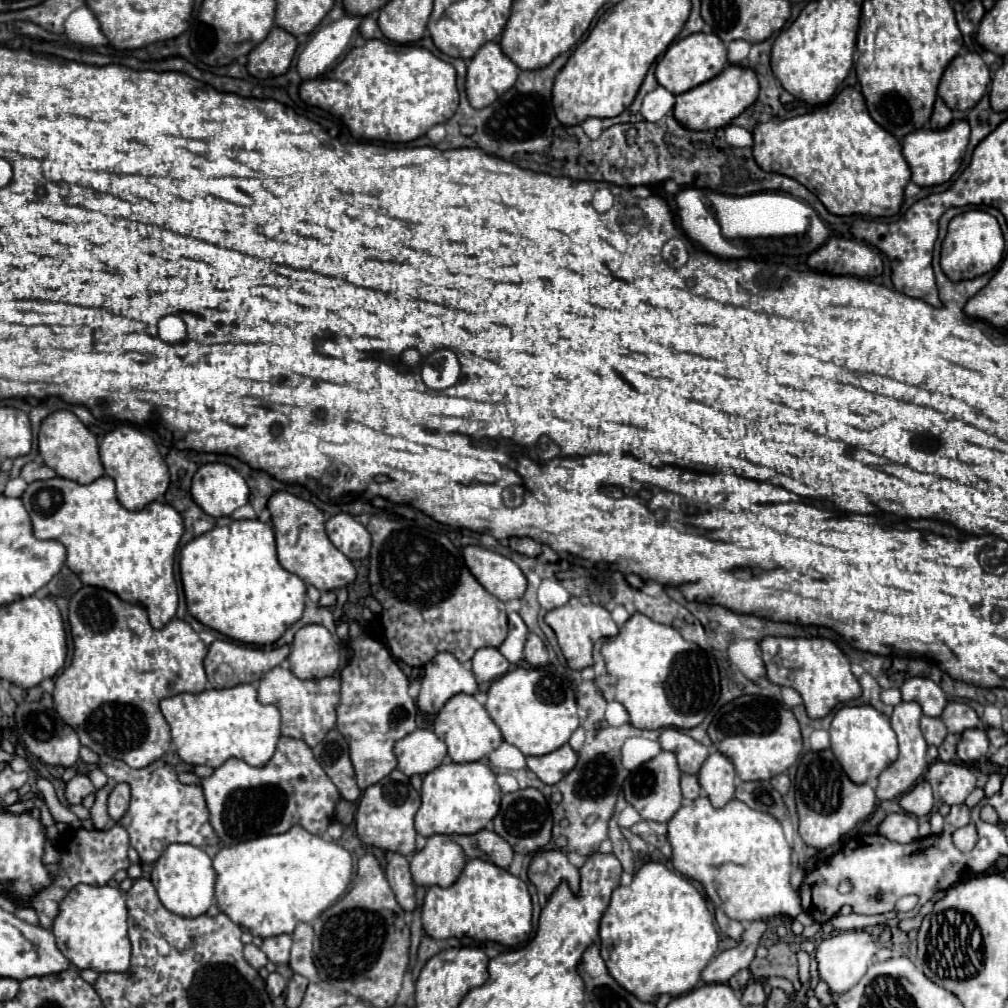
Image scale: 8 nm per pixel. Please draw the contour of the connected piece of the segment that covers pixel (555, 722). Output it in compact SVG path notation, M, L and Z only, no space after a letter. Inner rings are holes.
M517 667L495 679L487 691L485 709L501 729L503 739L509 745L515 745L525 757L547 755L559 749L579 727L577 701L571 683L543 669Z

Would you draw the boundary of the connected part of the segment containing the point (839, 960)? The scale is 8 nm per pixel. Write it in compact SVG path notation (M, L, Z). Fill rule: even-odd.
M847 931L841 935L833 935L825 941L815 951L817 963L819 963L819 979L829 985L829 989L837 995L847 993L859 979L865 975L869 963L873 961L873 955L877 953L877 945L873 943L873 937L869 933L855 933Z

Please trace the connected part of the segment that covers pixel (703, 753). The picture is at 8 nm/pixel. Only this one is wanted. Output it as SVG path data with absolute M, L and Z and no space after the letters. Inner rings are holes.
M671 727L663 729L659 737L659 745L663 751L671 751L677 755L679 769L681 773L687 773L687 775L697 775L703 761L709 757L707 747L703 747L689 735L681 733L679 729L671 729Z

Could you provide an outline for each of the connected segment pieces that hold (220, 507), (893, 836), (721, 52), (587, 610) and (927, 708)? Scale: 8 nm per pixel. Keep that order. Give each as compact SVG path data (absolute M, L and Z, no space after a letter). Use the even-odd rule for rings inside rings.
M207 463L197 469L191 483L193 501L211 517L229 517L249 501L245 479L225 463Z
M891 813L881 821L879 835L897 843L911 843L919 839L917 821L907 813Z
M693 33L685 39L675 41L667 49L667 53L659 59L655 67L655 77L661 87L671 91L673 95L679 95L717 77L725 69L725 65L727 65L727 49L723 41L713 33Z
M571 597L571 601L559 609L551 609L547 615L545 615L545 621L547 625L555 631L557 635L557 641L559 641L559 647L567 659L567 665L571 669L585 669L585 667L591 667L593 665L593 657L591 657L591 651L593 651L593 643L601 637L615 637L619 633L619 627L615 625L611 613L601 607L601 605L595 605L595 603L581 603L581 599L577 597Z
M911 677L901 685L903 701L915 701L921 705L923 715L939 717L943 707L947 705L947 697L941 691L939 685L935 685L931 679L923 677Z

